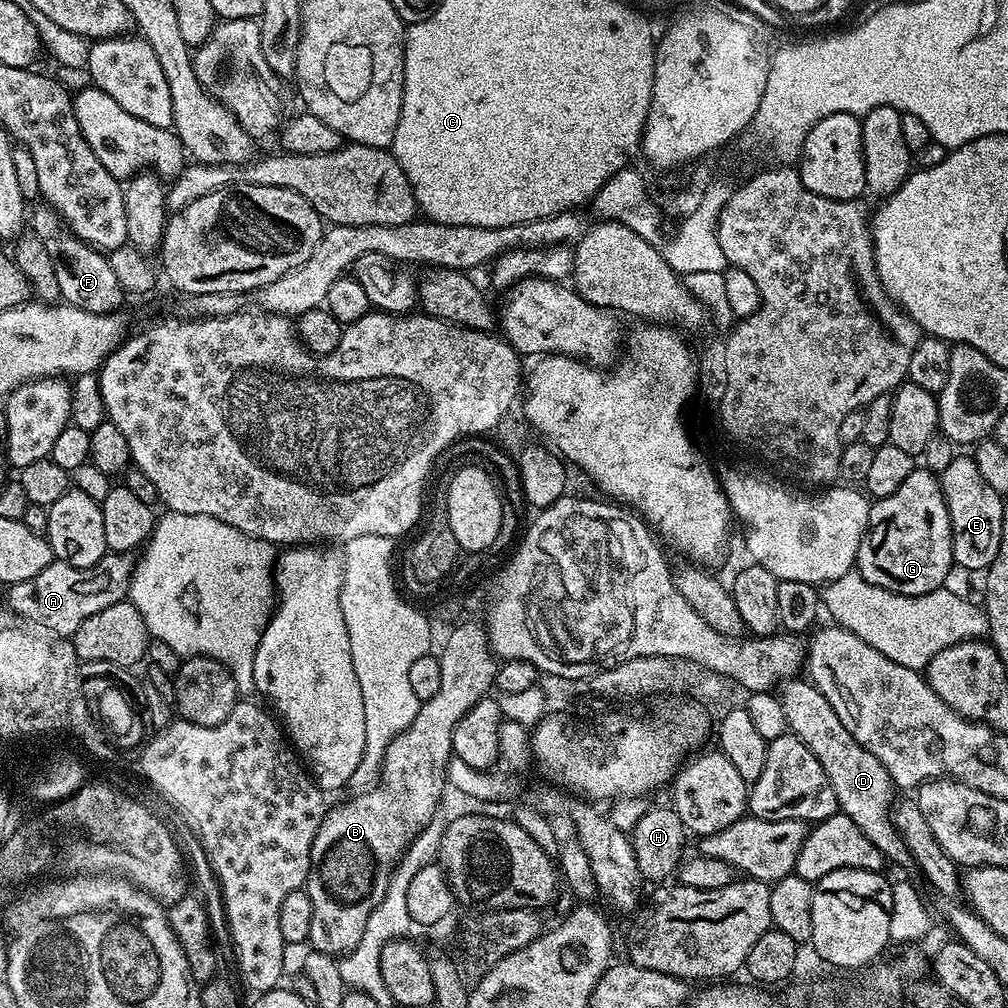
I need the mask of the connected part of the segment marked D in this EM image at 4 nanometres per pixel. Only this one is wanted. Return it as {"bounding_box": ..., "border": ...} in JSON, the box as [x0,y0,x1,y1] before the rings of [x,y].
{"bounding_box":[778,679,915,873],"border":[[[800,679],[782,680],[778,685],[788,732],[797,736],[810,750],[810,754],[822,762],[822,770],[826,770],[826,778],[830,778],[830,786],[834,786],[837,809],[857,824],[861,833],[881,851],[885,861],[915,873],[914,854],[910,854],[902,834],[896,832],[894,822],[890,819],[894,807],[894,785],[886,766],[882,766],[882,762],[878,762],[870,750],[863,748],[854,734],[846,730],[846,726],[842,726],[842,718],[834,714],[834,706],[830,706],[815,684]]]}

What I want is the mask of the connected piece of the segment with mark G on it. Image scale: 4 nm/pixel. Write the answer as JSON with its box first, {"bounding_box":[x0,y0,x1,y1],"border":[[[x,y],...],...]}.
{"bounding_box":[855,466,953,596],"border":[[[920,466],[916,471],[886,498],[875,501],[868,510],[868,529],[864,532],[862,542],[858,546],[855,571],[874,586],[882,586],[891,592],[903,596],[921,596],[944,586],[946,574],[953,571],[952,559],[952,523],[946,506],[946,498],[940,489],[940,482],[935,472]]]}

